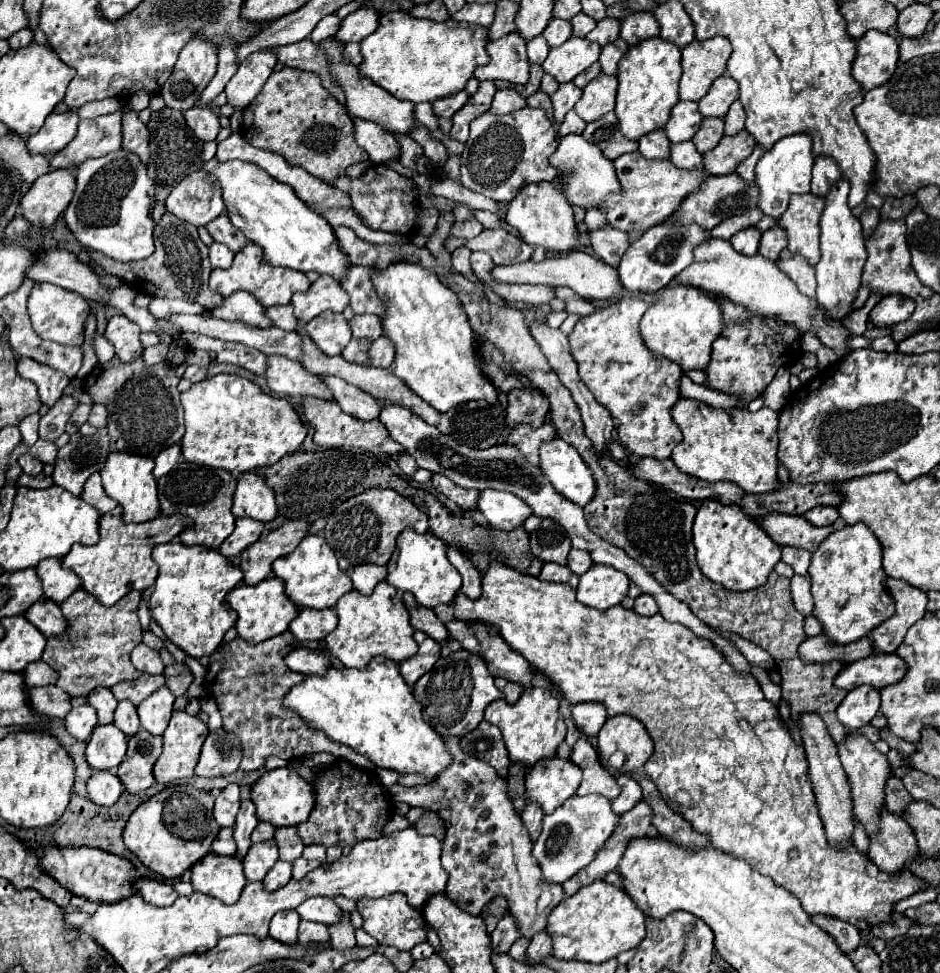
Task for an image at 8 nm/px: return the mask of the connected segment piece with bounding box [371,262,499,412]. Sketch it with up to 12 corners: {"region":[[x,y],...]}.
{"region":[[419,264],[371,280],[395,376],[437,412],[497,402],[457,294]]}

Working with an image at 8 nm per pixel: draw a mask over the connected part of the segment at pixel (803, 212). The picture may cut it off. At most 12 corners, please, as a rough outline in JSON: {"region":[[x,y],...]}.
{"region":[[797,194],[779,218],[789,252],[811,266],[821,258],[825,198]]}

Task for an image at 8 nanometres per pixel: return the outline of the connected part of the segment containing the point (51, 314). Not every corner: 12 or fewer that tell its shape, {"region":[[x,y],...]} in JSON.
{"region":[[55,284],[29,294],[33,330],[65,346],[83,344],[89,304]]}

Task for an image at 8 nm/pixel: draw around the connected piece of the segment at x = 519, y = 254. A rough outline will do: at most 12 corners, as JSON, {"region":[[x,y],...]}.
{"region":[[483,230],[477,238],[447,238],[445,248],[481,250],[495,264],[525,262],[533,246],[497,230]]}

